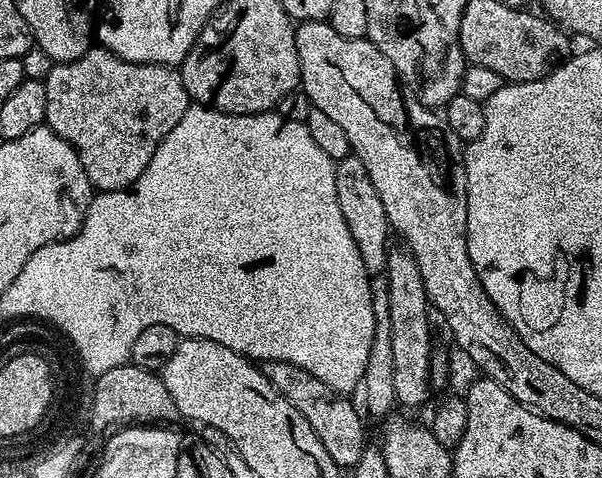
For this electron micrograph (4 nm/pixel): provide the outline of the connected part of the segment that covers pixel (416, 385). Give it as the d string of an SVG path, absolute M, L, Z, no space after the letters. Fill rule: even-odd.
M392 248L387 255L387 290L389 291L389 323L393 343L393 391L402 405L423 405L431 384L431 325L427 322L429 302L421 271L406 248Z

